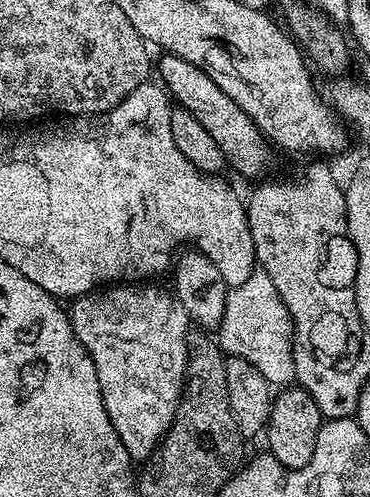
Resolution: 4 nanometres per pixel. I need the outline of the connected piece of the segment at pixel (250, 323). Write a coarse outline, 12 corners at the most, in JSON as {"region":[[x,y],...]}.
{"region":[[264,270],[229,289],[216,332],[269,385],[296,379],[293,320]]}

